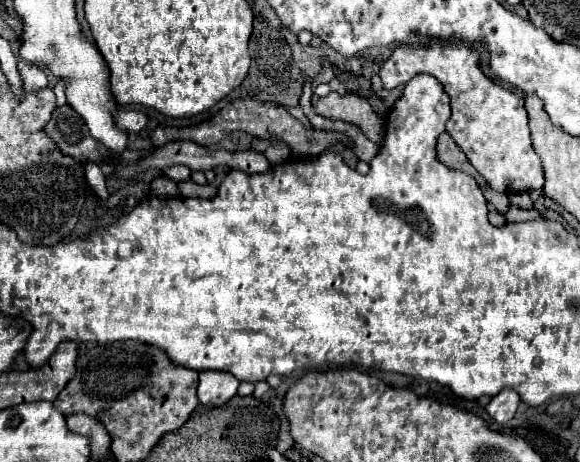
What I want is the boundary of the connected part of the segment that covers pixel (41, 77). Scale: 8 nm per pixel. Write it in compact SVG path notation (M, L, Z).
M20 59L17 62L18 70L26 91L32 93L48 85L47 75L38 65Z

